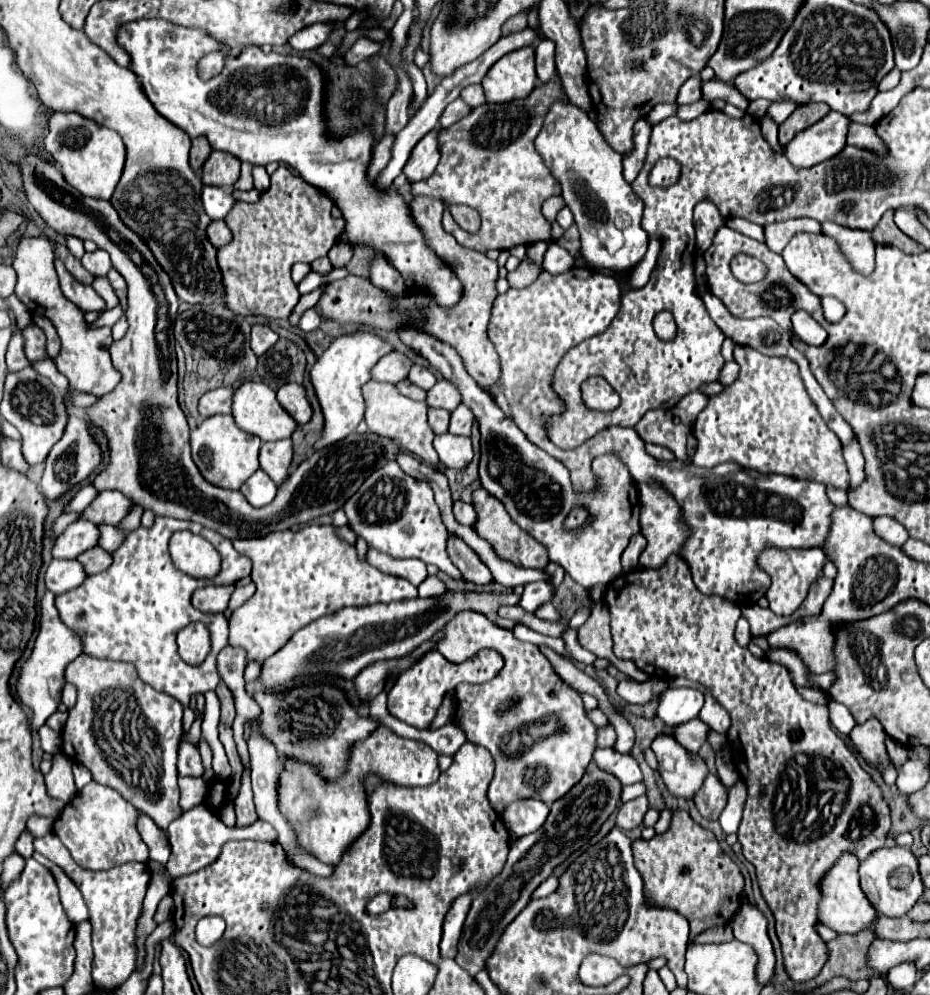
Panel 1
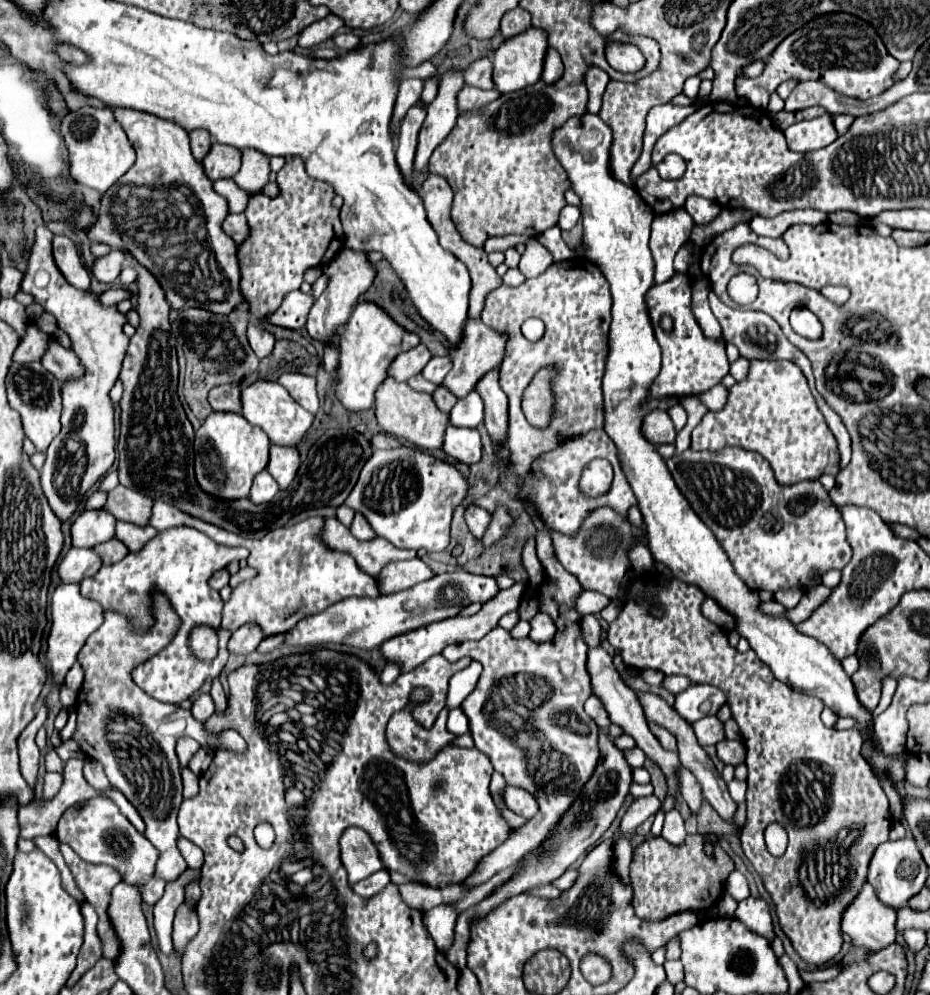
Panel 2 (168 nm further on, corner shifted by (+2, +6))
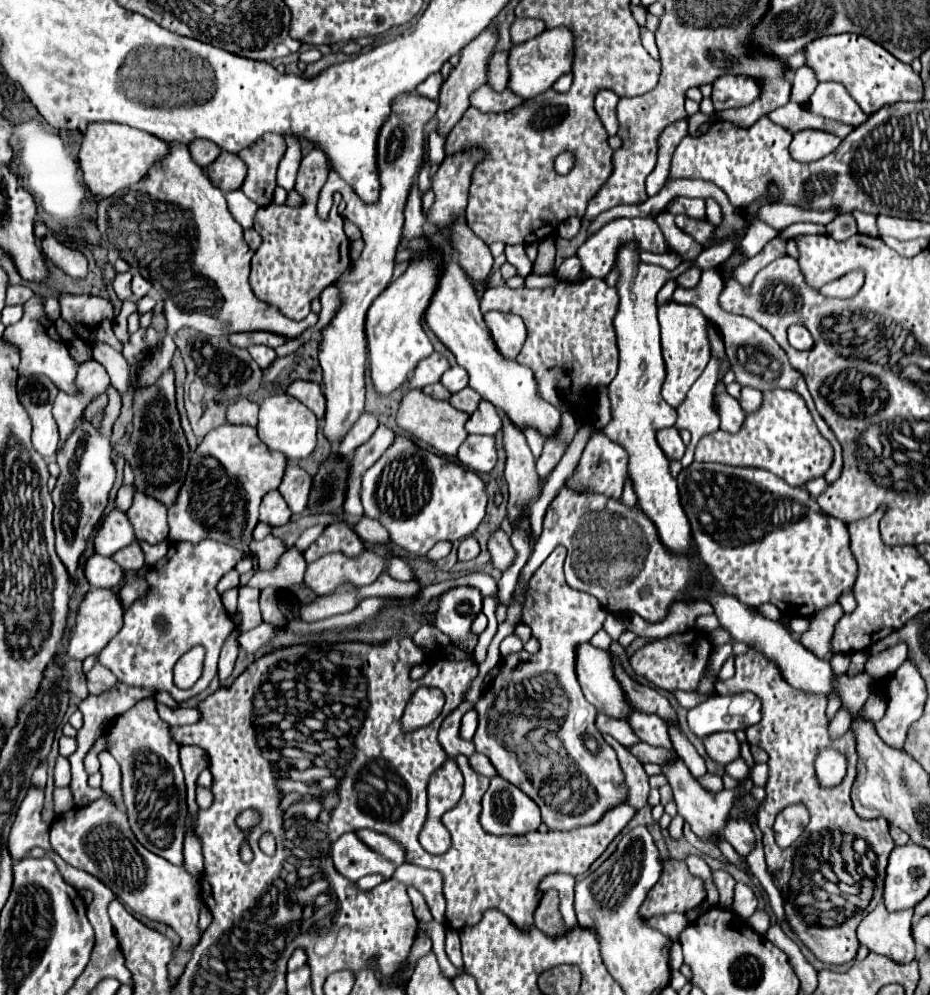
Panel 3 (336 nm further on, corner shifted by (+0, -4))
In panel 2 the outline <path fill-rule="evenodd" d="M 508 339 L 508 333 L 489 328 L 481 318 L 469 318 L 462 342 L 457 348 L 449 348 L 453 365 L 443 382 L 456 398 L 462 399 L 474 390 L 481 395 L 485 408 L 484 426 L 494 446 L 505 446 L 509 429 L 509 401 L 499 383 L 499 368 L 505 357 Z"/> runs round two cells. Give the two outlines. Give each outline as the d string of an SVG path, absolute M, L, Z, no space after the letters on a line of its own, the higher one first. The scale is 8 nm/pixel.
M469 318L465 324L464 338L457 345L457 348L449 348L449 356L453 365L450 368L443 384L454 393L456 398L462 399L475 390L476 385L481 381L484 375L491 370L501 367L505 357L506 346L509 336L502 330L493 330L486 325L481 318Z
M493 369L481 379L475 390L482 397L485 408L483 418L484 426L494 446L505 446L507 442L507 429L509 429L509 401L499 383L499 370Z

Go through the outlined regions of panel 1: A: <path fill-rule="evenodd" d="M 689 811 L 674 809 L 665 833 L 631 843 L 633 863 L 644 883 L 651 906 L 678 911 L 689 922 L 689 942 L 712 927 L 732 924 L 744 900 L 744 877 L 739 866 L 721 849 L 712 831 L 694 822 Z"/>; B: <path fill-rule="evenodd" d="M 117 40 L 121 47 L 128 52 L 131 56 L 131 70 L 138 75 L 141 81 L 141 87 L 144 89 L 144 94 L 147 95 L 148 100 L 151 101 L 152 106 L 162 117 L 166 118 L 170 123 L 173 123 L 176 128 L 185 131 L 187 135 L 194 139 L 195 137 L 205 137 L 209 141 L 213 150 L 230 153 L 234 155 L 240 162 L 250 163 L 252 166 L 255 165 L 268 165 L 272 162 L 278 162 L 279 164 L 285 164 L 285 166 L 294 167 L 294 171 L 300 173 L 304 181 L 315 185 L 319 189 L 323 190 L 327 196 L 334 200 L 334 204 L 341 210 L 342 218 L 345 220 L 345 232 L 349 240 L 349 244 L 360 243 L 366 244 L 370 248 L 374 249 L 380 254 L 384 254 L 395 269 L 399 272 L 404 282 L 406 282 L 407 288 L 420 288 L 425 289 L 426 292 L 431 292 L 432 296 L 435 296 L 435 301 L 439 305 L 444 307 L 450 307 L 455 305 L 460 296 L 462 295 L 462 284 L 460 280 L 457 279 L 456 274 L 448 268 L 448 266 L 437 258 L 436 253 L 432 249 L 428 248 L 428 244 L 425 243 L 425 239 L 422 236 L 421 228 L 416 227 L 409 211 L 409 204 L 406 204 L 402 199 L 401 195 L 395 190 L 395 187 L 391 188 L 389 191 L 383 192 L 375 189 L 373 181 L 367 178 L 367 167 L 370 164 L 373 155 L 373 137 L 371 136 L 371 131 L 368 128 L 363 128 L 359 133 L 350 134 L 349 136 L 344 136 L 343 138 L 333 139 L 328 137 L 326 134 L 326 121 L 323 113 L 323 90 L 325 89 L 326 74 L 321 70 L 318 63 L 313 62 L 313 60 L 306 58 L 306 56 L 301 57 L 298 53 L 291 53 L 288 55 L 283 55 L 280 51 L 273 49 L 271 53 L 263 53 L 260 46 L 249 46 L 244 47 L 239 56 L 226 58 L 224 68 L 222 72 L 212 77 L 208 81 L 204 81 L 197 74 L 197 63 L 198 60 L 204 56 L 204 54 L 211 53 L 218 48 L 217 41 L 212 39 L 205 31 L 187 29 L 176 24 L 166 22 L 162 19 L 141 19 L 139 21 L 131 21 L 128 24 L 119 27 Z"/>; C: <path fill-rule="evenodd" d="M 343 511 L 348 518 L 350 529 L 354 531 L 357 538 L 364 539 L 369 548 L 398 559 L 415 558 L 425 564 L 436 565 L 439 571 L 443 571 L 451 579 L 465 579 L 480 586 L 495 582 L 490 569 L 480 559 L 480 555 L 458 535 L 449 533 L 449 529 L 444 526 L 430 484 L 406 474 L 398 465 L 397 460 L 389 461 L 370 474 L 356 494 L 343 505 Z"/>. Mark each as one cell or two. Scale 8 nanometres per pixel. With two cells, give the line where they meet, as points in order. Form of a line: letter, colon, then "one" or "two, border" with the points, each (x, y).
A: one
B: one
C: two, border (449, 533), (446, 537), (447, 556), (463, 578)

